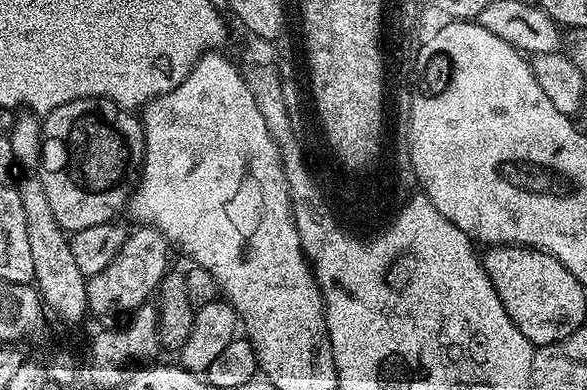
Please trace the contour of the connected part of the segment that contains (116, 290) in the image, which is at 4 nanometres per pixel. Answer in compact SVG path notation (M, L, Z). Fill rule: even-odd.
M140 225L130 231L123 249L115 256L114 262L106 270L88 277L88 311L102 320L102 325L112 325L119 316L130 315L142 305L148 303L156 293L165 273L169 270L167 256L171 246L166 237L153 225ZM113 320L113 321L112 321Z

